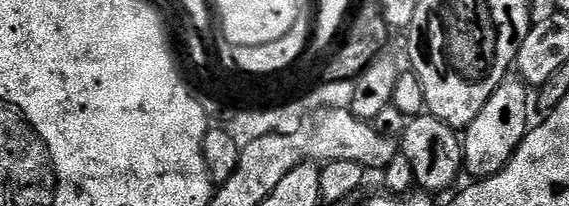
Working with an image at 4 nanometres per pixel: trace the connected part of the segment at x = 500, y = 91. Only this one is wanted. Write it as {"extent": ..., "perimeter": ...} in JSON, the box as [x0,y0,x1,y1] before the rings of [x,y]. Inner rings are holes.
{"extent":[462,75,532,178],"perimeter":[[[518,75],[507,76],[500,87],[492,91],[492,99],[480,107],[480,115],[466,126],[462,137],[462,160],[465,172],[471,173],[471,178],[495,177],[512,159],[531,128],[530,105],[532,109],[531,90]]]}

